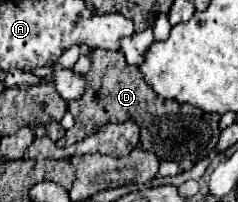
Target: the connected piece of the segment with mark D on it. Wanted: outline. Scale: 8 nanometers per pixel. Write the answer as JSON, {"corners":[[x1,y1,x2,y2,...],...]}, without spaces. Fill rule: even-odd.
{"corners":[[89,51,91,69,85,75,85,93,81,99,69,101,67,107,75,117,75,125,67,129,67,135,56,142,58,147,65,147,85,139,95,133,105,123,121,123,133,119,141,127,141,145,145,151,155,153,161,161,175,161,181,169,191,169,199,159,207,157,219,139,219,115,205,113,191,105,179,105,175,101,165,101,151,91,145,83,139,67,125,63,121,51],[195,111,199,113,195,117],[171,115,171,117,169,117]]}

